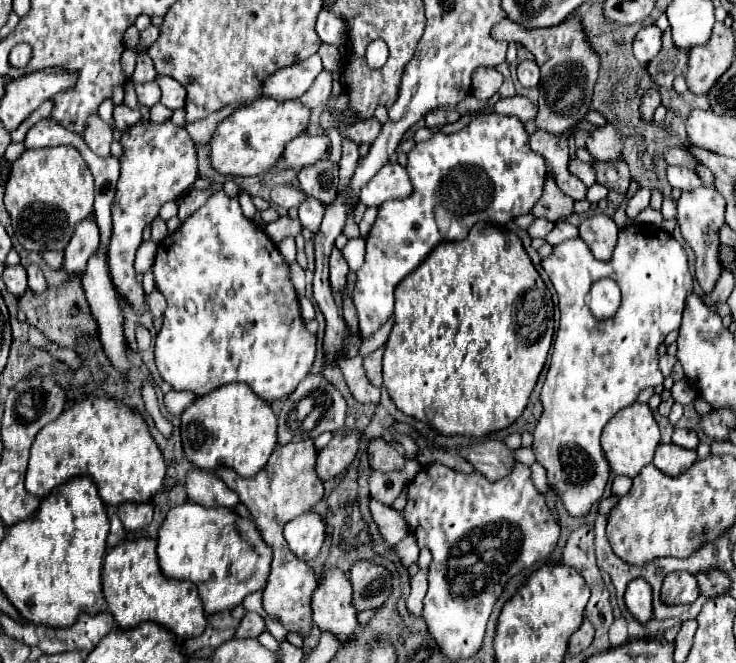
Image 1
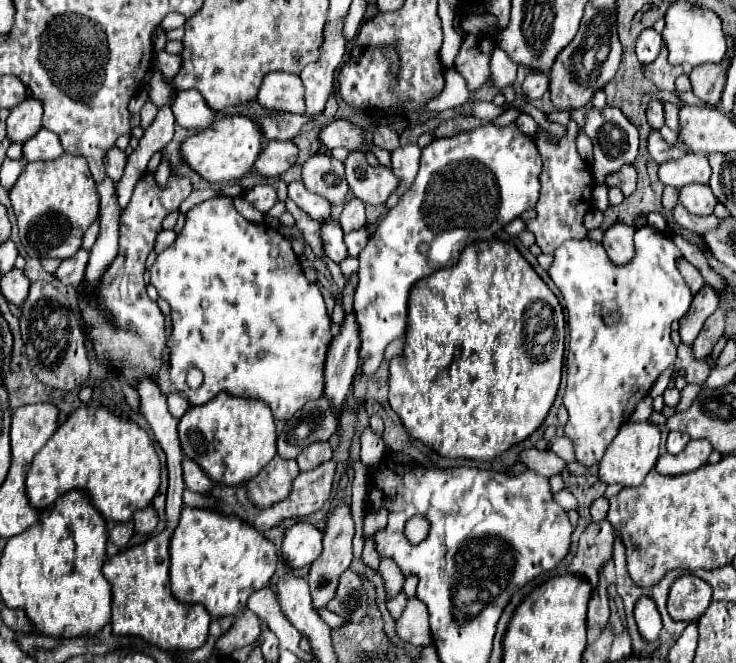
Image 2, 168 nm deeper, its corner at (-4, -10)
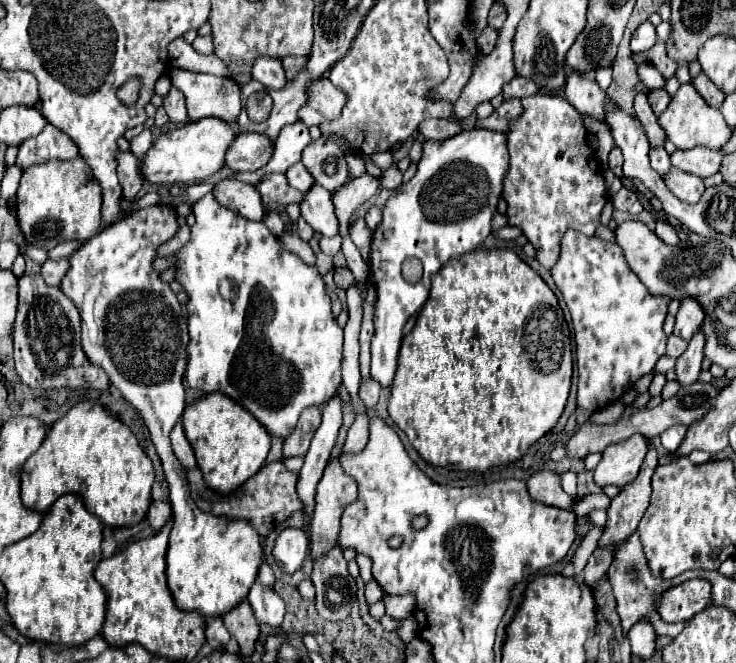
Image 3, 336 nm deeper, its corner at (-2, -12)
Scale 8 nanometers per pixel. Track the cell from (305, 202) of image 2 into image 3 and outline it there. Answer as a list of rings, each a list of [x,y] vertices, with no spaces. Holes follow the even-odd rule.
[[[297,162],[295,166],[291,166],[289,170],[287,170],[287,180],[289,180],[289,184],[291,184],[291,188],[295,188],[295,190],[299,190],[301,194],[307,194],[307,188],[311,188],[311,184],[315,184],[315,180],[313,180],[313,176],[305,170],[305,166],[301,164],[301,162]]]

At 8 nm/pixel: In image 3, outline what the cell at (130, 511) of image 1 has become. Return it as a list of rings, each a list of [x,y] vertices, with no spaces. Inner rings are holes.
[[[153,502],[147,512],[147,522],[153,530],[161,530],[165,522],[171,516],[171,504],[169,502]]]

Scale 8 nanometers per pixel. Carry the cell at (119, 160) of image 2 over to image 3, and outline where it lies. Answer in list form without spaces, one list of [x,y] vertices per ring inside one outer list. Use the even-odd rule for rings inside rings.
[[[131,152],[117,154],[117,176],[125,200],[135,200],[137,192],[143,186],[143,174],[139,172],[139,160]]]

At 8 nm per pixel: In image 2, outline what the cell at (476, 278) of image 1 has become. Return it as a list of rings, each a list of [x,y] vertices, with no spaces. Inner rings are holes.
[[[501,240],[469,244],[459,264],[439,270],[415,286],[409,308],[403,358],[389,362],[389,404],[411,438],[447,458],[491,460],[543,424],[561,384],[563,308],[515,246]]]

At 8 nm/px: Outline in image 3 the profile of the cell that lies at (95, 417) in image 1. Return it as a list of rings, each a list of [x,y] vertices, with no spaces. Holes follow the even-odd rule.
[[[81,402],[51,426],[39,450],[23,466],[21,500],[27,508],[45,512],[59,496],[75,492],[103,524],[133,526],[147,514],[153,480],[153,462],[129,426],[95,402]]]

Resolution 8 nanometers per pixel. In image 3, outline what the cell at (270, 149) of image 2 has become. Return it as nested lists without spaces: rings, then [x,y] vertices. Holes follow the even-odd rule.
[[[239,132],[227,152],[227,166],[233,172],[255,172],[273,156],[273,142],[255,132]]]

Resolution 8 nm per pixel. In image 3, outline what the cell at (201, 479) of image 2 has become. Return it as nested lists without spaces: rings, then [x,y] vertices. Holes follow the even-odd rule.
[[[181,420],[175,424],[175,428],[171,430],[171,448],[177,456],[177,460],[183,464],[185,470],[195,470],[197,468],[197,462],[195,462],[195,456],[193,456],[193,450],[183,434],[183,426],[181,426]]]

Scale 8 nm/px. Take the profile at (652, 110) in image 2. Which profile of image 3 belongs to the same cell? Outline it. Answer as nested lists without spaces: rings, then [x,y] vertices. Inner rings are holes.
[[[653,90],[653,92],[649,92],[649,104],[653,106],[653,112],[657,114],[657,116],[661,116],[663,112],[665,112],[665,108],[669,106],[669,94],[665,92],[665,90]]]

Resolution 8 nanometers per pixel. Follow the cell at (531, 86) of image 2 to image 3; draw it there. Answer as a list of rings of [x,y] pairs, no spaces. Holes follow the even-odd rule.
[[[517,76],[507,86],[503,86],[503,96],[505,98],[519,98],[519,100],[523,100],[523,98],[535,96],[535,94],[539,94],[539,86],[533,80],[527,80],[527,78],[521,78],[521,76]]]

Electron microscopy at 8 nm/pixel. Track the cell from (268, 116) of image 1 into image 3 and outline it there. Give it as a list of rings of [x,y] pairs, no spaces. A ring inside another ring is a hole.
[[[219,118],[187,122],[185,126],[165,132],[155,140],[155,144],[141,160],[141,172],[153,184],[191,184],[197,180],[207,180],[225,166],[225,156],[231,140],[235,140],[233,126]]]

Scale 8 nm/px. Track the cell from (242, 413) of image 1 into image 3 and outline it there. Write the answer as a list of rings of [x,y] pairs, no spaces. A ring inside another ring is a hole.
[[[205,394],[189,404],[181,416],[185,436],[195,452],[197,466],[201,468],[205,482],[215,492],[231,492],[247,478],[251,478],[263,464],[271,450],[271,436],[267,428],[251,416],[243,406],[223,394]]]

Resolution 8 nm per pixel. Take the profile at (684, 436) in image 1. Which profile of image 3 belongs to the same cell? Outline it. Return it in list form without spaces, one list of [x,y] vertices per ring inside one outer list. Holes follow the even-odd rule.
[[[673,426],[673,428],[669,428],[667,432],[663,432],[663,434],[661,434],[661,444],[663,444],[663,448],[665,448],[667,452],[675,452],[675,450],[681,446],[681,442],[683,442],[685,432],[687,432],[687,428],[683,428],[683,426]]]

